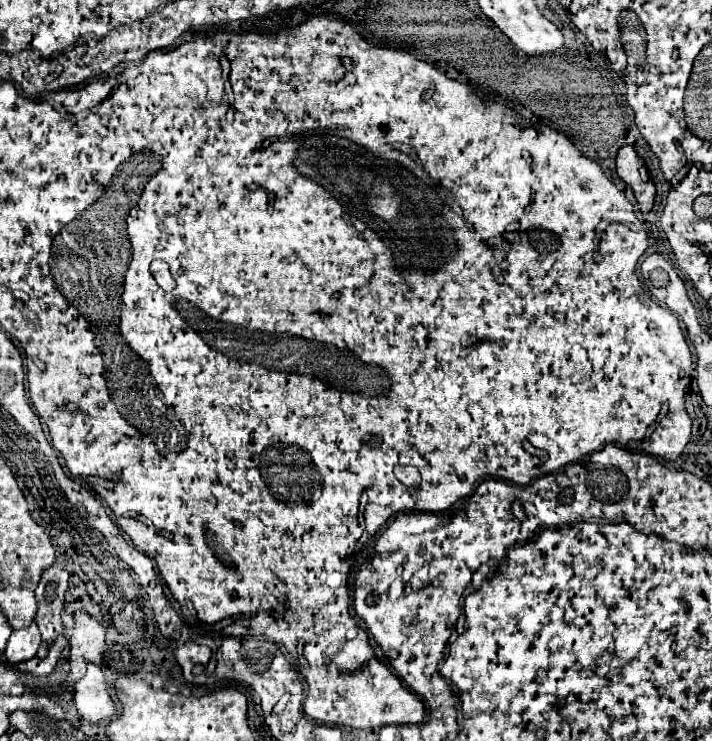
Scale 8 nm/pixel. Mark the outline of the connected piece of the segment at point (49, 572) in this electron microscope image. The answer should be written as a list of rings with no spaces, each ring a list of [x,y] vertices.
[[[49,566],[41,574],[41,580],[37,584],[35,596],[39,602],[39,610],[35,614],[35,624],[41,630],[43,642],[55,640],[55,636],[63,630],[63,622],[59,614],[65,602],[67,580],[69,580],[67,570],[61,570],[59,566]]]

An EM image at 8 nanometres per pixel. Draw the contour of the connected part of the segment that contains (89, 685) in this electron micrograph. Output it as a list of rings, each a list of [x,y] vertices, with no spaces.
[[[87,664],[87,672],[75,682],[75,706],[83,720],[101,722],[115,714],[115,704],[109,696],[103,672],[95,664]]]

